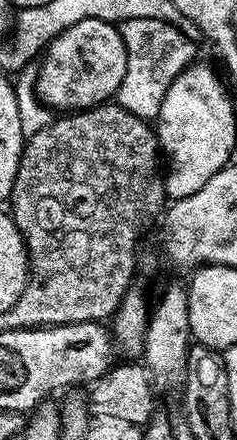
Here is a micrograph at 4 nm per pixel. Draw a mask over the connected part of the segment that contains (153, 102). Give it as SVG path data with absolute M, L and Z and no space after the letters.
M129 19L119 25L127 52L125 79L117 94L117 103L121 108L144 119L155 119L170 84L181 75L184 68L196 60L197 46L185 39L177 27L161 19Z

